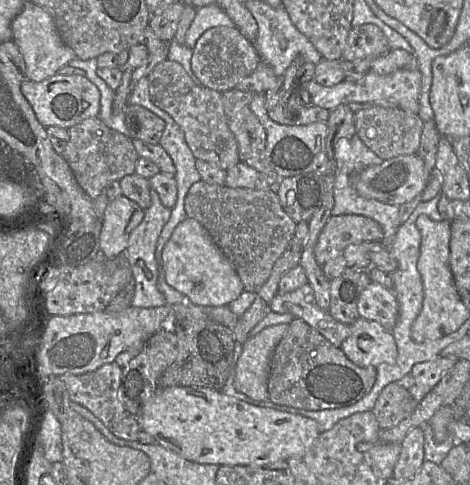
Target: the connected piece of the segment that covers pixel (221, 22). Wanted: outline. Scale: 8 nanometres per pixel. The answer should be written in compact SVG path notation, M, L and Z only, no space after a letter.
M209 4L199 7L185 36L185 45L194 48L200 36L217 26L236 27L229 15L218 5Z

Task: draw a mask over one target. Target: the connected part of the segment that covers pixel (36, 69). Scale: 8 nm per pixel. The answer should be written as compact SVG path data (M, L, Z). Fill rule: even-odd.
M25 1L22 11L13 19L12 41L18 46L25 62L25 79L41 82L54 76L71 60L77 59L73 49L67 46L59 35L52 17L36 4Z

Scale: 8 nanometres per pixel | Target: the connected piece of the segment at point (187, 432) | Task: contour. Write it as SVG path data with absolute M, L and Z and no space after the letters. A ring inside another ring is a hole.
M173 386L158 389L137 418L141 429L153 436L159 445L184 459L217 466L264 466L286 461L291 457L301 457L320 434L317 423L311 418L298 413L255 406L228 396L220 390L201 386Z

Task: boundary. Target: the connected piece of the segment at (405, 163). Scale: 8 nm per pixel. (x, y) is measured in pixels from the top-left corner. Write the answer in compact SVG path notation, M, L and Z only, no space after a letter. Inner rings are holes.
M417 154L403 155L384 160L380 165L363 169L354 177L354 187L360 195L366 198L389 205L401 205L421 195L430 177L424 162Z

